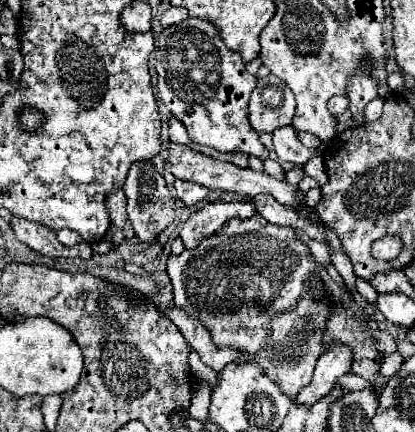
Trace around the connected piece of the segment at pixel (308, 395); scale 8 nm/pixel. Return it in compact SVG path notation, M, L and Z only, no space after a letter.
M333 342L325 350L325 354L319 356L313 380L311 380L309 386L305 386L297 394L297 402L313 404L315 400L325 396L333 388L333 384L335 384L335 380L339 376L351 372L351 366L353 366L353 350L349 346L345 346L345 344Z

